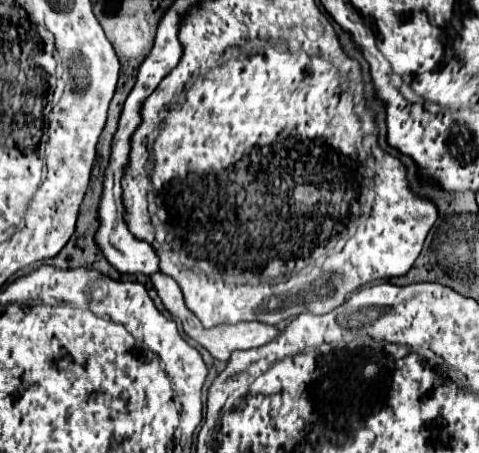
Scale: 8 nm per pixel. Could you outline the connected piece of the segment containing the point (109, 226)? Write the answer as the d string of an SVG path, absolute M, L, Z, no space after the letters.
M102 196L98 204L98 216L100 216L100 228L96 230L96 246L104 254L104 258L124 274L154 274L158 272L158 256L154 248L138 238L132 236L132 232L126 228L124 212L122 212L122 196Z

